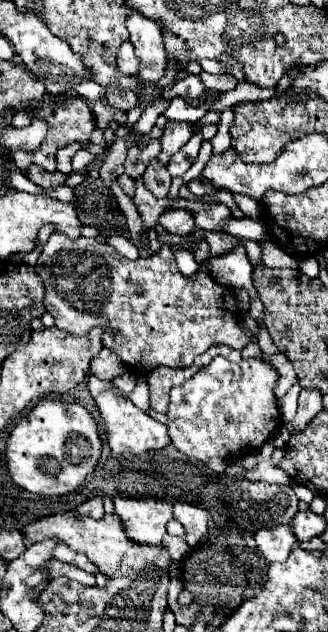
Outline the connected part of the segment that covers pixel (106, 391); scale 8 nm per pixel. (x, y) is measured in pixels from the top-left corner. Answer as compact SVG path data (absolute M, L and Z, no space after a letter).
M88 374L88 390L100 410L102 416L102 424L104 424L104 432L106 432L106 440L110 444L110 450L114 454L142 454L144 450L158 450L170 444L170 436L164 424L156 422L154 418L150 418L148 414L144 414L142 410L138 410L130 398L124 398L122 392L118 390L118 386L114 382L108 380L100 380L94 374Z

